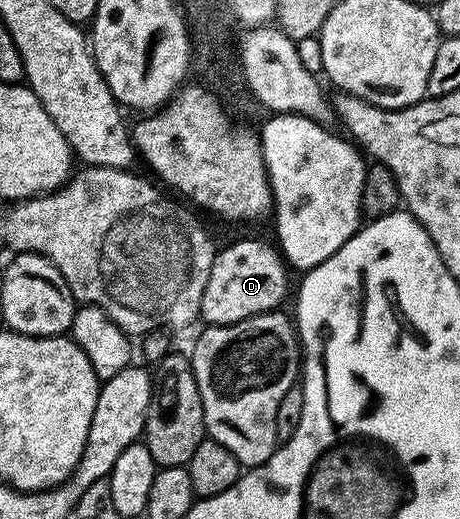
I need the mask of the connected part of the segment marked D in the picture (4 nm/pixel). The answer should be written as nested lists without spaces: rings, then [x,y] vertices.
[[[234,242],[212,259],[207,286],[203,288],[200,315],[203,323],[227,326],[251,318],[254,314],[264,314],[267,310],[281,307],[281,302],[286,298],[287,267],[279,251],[271,246],[265,246],[262,242]]]

